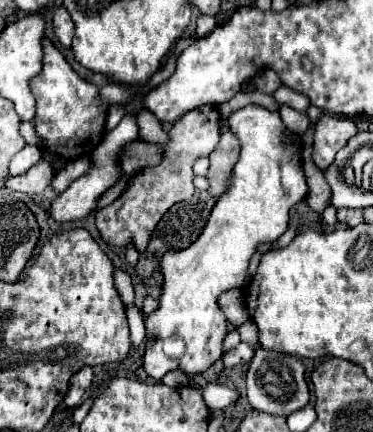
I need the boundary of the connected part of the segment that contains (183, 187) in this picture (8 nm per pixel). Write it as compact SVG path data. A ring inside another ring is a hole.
M202 106L186 112L172 128L170 142L160 144L164 156L160 164L148 167L132 178L130 188L114 200L110 206L96 212L96 228L104 242L110 242L120 248L134 246L140 254L146 252L150 236L164 216L164 212L176 202L190 200L194 194L194 172L192 166L200 156L208 156L220 138L220 112L214 106Z

